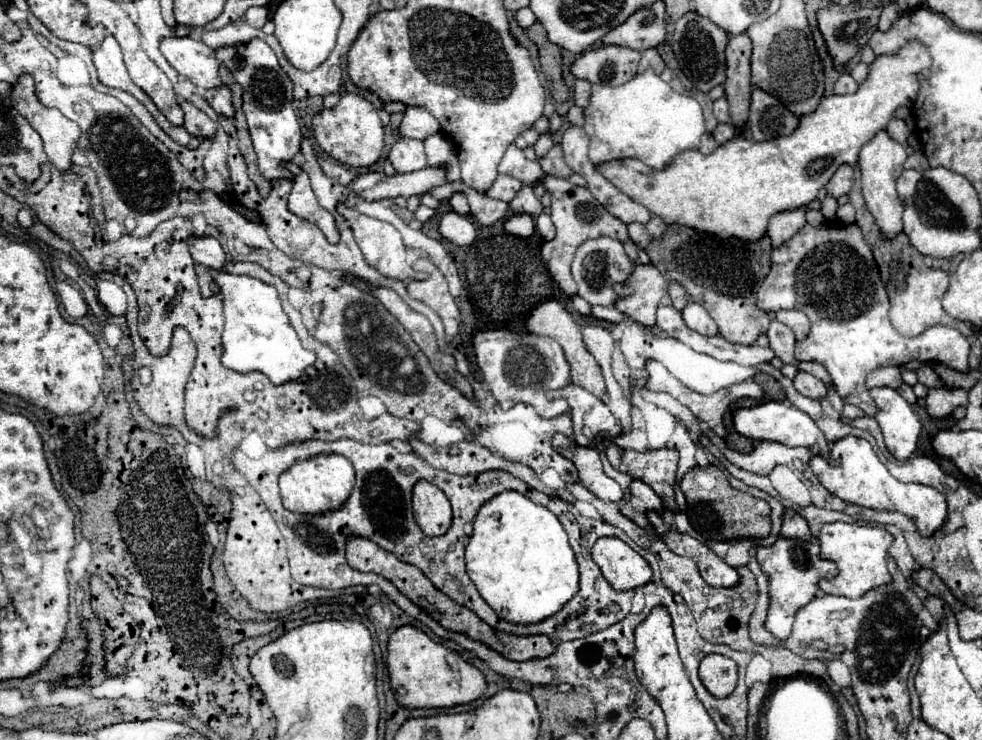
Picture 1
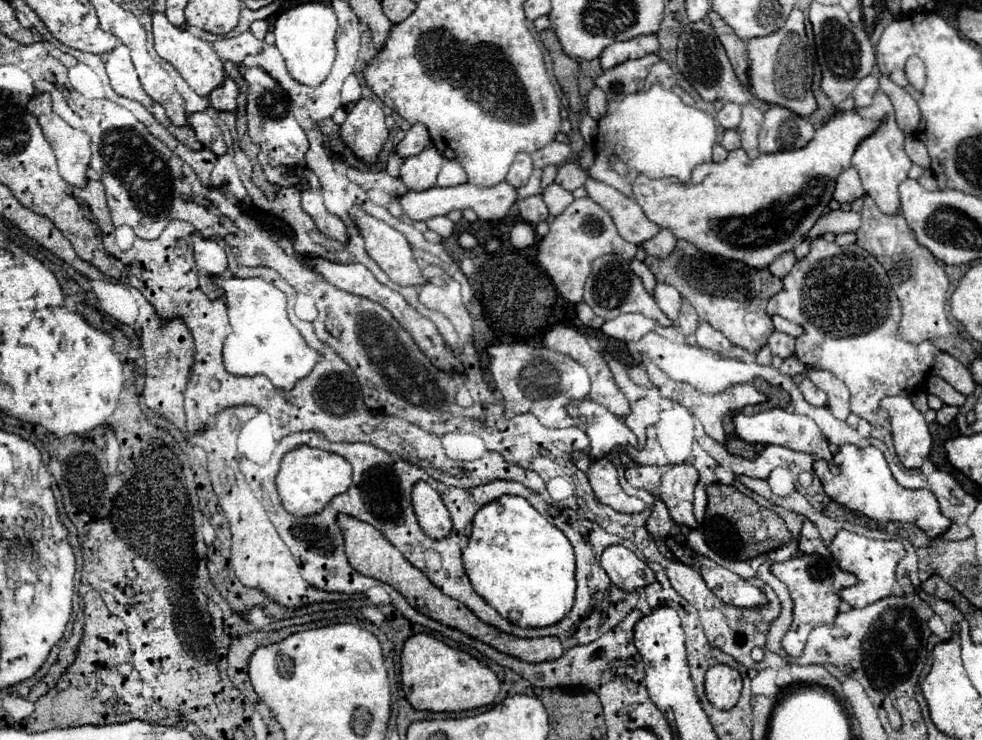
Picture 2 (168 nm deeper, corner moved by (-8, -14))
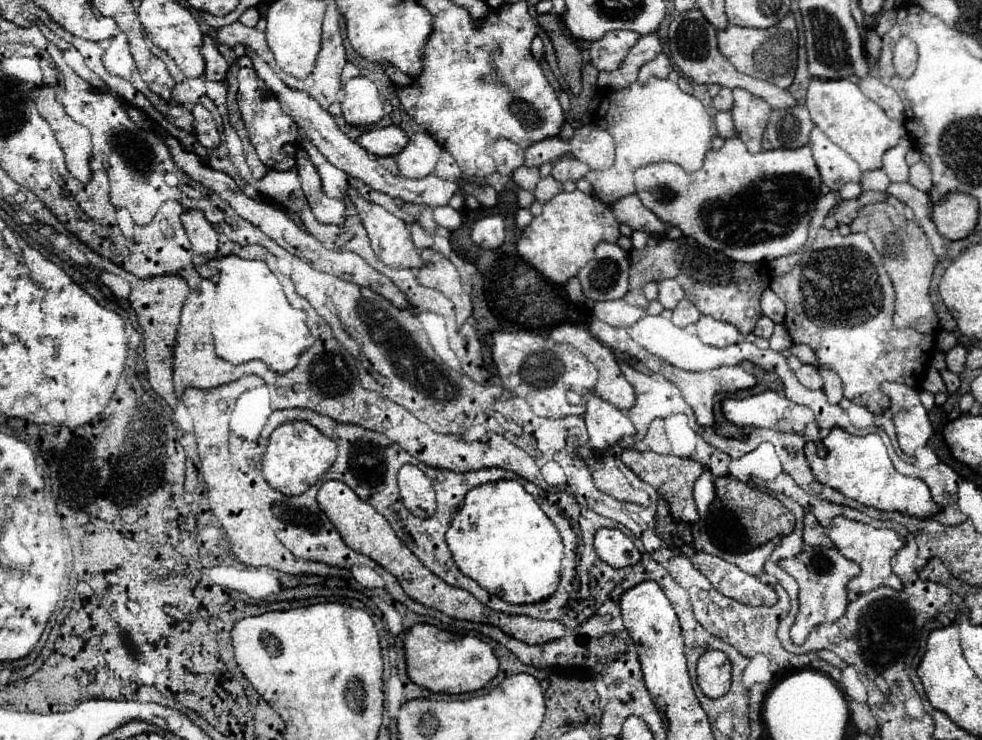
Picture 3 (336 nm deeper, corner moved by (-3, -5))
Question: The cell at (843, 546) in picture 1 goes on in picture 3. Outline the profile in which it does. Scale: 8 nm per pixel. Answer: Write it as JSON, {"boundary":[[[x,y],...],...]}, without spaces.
{"boundary":[[[837,516],[829,528],[829,538],[833,540],[835,548],[849,560],[857,562],[861,566],[861,574],[849,582],[849,590],[855,594],[865,594],[871,592],[879,586],[889,586],[893,590],[901,590],[901,580],[893,574],[891,570],[891,560],[897,554],[899,548],[905,546],[905,538],[899,536],[893,530],[879,530],[863,522],[849,520],[845,516]]]}

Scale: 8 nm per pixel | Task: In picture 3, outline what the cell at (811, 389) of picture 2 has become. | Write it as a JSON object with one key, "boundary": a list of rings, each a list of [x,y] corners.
{"boundary":[[[803,364],[803,366],[795,372],[795,376],[797,376],[799,382],[801,382],[803,386],[807,386],[809,390],[819,390],[819,388],[823,388],[823,378],[819,376],[817,366]]]}

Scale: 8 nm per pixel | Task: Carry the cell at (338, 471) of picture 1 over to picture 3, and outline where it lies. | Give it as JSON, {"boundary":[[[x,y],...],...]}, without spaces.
{"boundary":[[[303,420],[285,422],[269,436],[269,444],[263,452],[263,476],[271,488],[287,496],[297,496],[319,480],[319,476],[335,462],[335,454],[335,442],[321,434],[313,424]]]}

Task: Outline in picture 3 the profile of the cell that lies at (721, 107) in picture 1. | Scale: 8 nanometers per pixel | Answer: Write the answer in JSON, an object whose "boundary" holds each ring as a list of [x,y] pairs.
{"boundary":[[[721,88],[721,92],[713,98],[713,106],[717,110],[731,110],[731,106],[733,106],[733,92],[729,88]]]}

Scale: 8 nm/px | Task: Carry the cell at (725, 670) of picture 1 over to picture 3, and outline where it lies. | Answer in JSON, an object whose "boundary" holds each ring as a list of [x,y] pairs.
{"boundary":[[[707,650],[697,662],[699,688],[707,698],[721,698],[731,686],[731,662],[721,650]]]}

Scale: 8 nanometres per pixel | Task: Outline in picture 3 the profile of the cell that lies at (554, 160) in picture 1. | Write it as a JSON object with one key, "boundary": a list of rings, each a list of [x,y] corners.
{"boundary":[[[559,158],[555,164],[553,164],[553,178],[559,180],[559,182],[565,182],[565,180],[573,180],[577,182],[579,178],[585,178],[587,172],[591,168],[583,162],[579,162],[577,158]]]}

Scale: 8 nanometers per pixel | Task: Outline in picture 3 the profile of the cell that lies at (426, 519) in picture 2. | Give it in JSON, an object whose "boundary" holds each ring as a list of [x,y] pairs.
{"boundary":[[[413,464],[401,466],[397,474],[397,484],[405,508],[419,516],[427,518],[435,512],[435,490],[431,480]]]}

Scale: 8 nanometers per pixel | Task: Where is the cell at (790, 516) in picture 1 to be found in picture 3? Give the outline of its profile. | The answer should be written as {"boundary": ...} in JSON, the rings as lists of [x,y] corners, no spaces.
{"boundary":[[[811,512],[805,514],[803,540],[805,540],[807,546],[825,546],[825,548],[831,548],[833,546],[831,538],[825,534],[825,528],[817,522],[817,518]]]}

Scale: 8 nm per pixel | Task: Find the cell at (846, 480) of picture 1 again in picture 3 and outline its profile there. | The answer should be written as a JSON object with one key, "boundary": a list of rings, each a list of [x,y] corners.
{"boundary":[[[835,426],[829,432],[829,436],[823,438],[823,446],[827,450],[825,458],[805,452],[807,460],[813,464],[815,478],[827,486],[833,486],[835,490],[841,490],[845,496],[861,502],[863,506],[871,506],[871,508],[887,510],[887,512],[903,512],[915,518],[929,518],[941,510],[933,502],[929,488],[923,480],[903,476],[895,470],[887,454],[887,448],[877,434],[853,436],[845,432],[843,428]]]}

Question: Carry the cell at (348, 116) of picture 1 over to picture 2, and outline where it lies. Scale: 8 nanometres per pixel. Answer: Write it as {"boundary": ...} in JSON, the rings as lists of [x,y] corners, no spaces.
{"boundary":[[[360,99],[340,125],[340,139],[364,163],[376,163],[388,141],[384,111],[374,99]]]}

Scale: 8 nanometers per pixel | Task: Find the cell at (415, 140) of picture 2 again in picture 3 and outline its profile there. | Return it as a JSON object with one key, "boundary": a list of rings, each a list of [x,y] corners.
{"boundary":[[[387,126],[387,128],[373,128],[363,132],[357,138],[357,144],[363,146],[367,152],[373,156],[395,156],[403,146],[409,142],[405,132],[397,126]]]}

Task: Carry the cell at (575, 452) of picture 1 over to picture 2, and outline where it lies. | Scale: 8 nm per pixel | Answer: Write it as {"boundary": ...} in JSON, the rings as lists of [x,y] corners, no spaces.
{"boundary":[[[576,451],[572,453],[572,463],[586,473],[600,503],[620,513],[640,513],[646,507],[640,499],[630,497],[622,491],[622,487],[618,485],[616,467],[608,459],[592,459],[588,453]]]}

